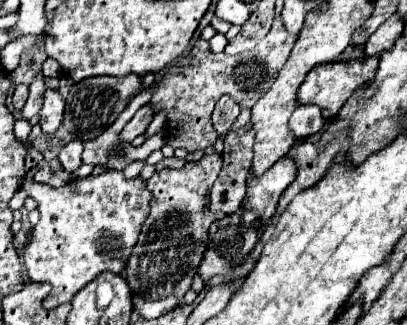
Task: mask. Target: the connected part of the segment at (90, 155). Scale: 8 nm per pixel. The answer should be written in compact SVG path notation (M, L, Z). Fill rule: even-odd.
M152 84L152 86L144 88L138 96L134 96L132 104L128 104L128 108L116 118L116 122L112 126L108 126L108 130L104 134L100 134L98 138L84 144L82 162L92 164L92 166L104 164L104 166L108 166L112 170L122 170L126 164L136 160L134 158L136 148L132 148L130 144L118 144L118 134L126 126L126 122L136 114L136 110L150 102L150 96L154 94L156 86L158 84Z

